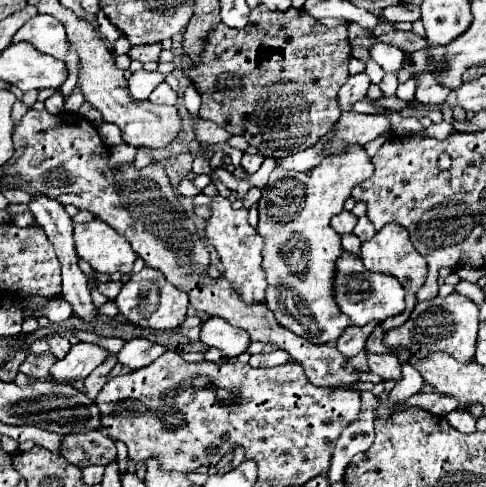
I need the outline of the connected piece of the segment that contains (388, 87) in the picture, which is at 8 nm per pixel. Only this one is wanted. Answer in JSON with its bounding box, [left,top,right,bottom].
[380,74,398,96]

